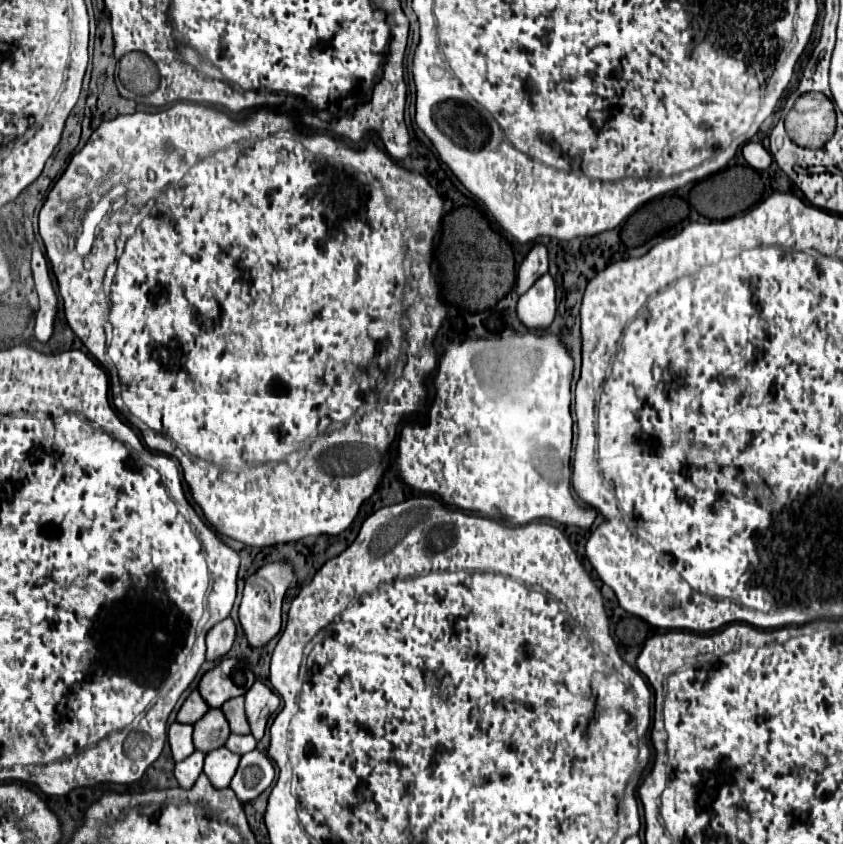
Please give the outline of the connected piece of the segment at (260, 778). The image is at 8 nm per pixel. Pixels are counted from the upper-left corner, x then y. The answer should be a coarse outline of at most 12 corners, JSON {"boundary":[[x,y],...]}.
{"boundary":[[255,748],[241,756],[231,788],[241,802],[267,790],[275,768]]}

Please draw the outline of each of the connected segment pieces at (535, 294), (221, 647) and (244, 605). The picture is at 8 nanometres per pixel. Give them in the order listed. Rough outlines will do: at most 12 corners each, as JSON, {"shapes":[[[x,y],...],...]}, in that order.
{"shapes":[[[543,274],[517,304],[527,328],[555,318],[555,282]],[[229,616],[207,632],[207,660],[223,658],[235,640]],[[285,560],[247,578],[239,620],[251,646],[281,628],[281,602],[295,580]]]}

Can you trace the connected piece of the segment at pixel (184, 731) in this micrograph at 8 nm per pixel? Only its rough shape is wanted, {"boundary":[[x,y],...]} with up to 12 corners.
{"boundary":[[173,722],[169,744],[175,762],[193,750],[193,726]]}

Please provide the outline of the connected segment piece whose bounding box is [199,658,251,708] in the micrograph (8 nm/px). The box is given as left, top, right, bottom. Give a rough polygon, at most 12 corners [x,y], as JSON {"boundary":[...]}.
{"boundary":[[235,658],[207,670],[199,692],[211,708],[245,694],[231,678]]}

